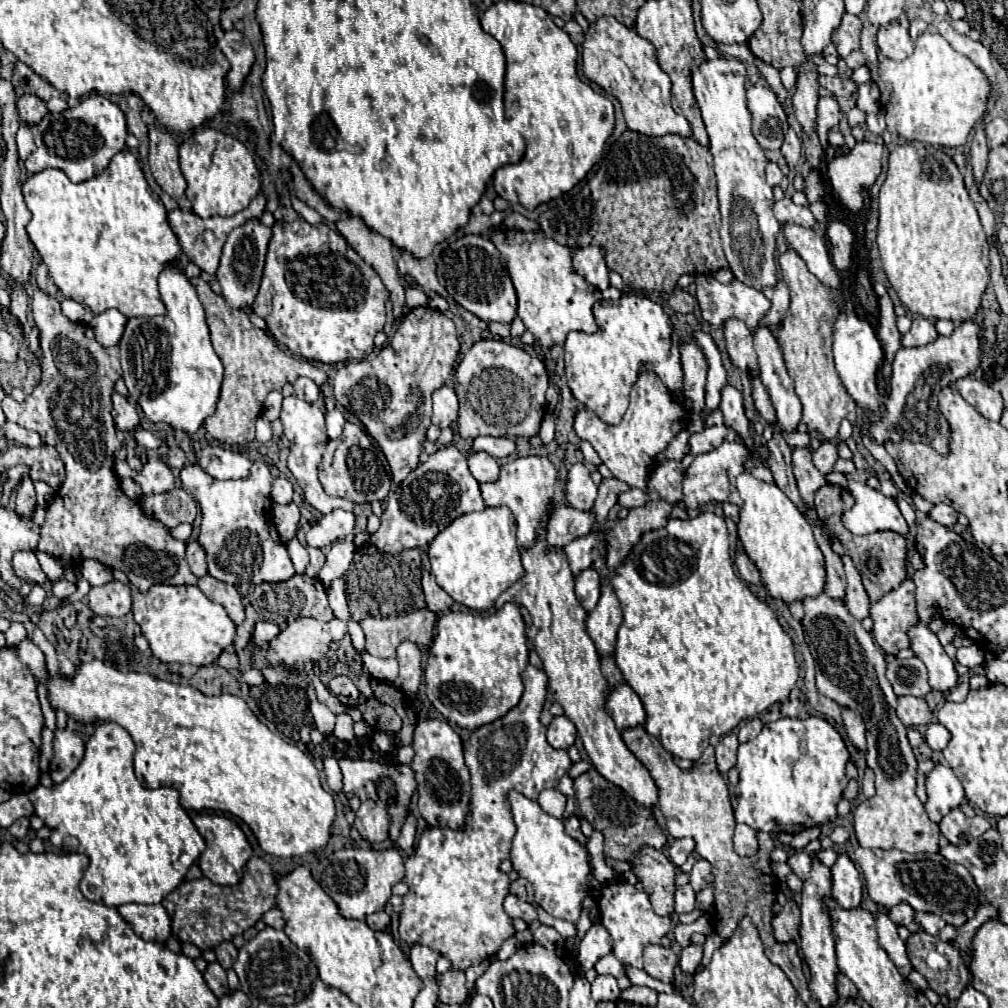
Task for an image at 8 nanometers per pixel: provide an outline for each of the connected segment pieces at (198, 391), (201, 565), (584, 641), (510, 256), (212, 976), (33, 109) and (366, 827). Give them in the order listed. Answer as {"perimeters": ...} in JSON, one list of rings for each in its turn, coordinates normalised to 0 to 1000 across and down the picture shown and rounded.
{"perimeters":[[[[167,263],[161,267],[157,285],[165,303],[165,314],[173,322],[153,322],[149,326],[149,314],[127,316],[119,336],[119,358],[123,368],[145,368],[137,402],[151,420],[169,420],[177,428],[192,430],[214,406],[222,364],[208,340],[200,301],[181,265]]],[[[187,537],[187,543],[185,543],[185,553],[187,553],[187,559],[188,559],[188,564],[194,572],[200,572],[204,570],[204,547],[200,545],[200,541],[196,541],[196,537]]],[[[538,525],[534,527],[534,537],[518,549],[518,561],[520,570],[492,594],[490,604],[496,604],[500,598],[510,596],[526,606],[528,616],[534,624],[534,630],[530,632],[530,642],[532,648],[536,646],[534,650],[544,670],[548,689],[560,701],[560,709],[571,719],[573,731],[577,733],[587,759],[601,775],[609,777],[633,799],[647,805],[653,797],[653,781],[649,779],[645,765],[619,739],[607,711],[599,705],[603,678],[595,666],[593,646],[581,628],[583,608],[577,604],[569,590],[569,570],[565,566],[560,547],[542,543]]],[[[492,229],[486,239],[502,257],[506,277],[514,293],[514,314],[540,344],[560,342],[563,328],[593,328],[587,303],[597,297],[595,289],[567,269],[565,245],[554,243],[538,229]]],[[[216,953],[206,955],[206,959],[204,959],[204,963],[202,963],[202,971],[204,971],[206,979],[210,981],[210,985],[216,987],[216,989],[228,983],[226,973],[224,973],[224,963],[220,961],[220,957],[218,957]]],[[[22,94],[22,96],[18,96],[18,112],[20,112],[22,120],[36,124],[48,112],[48,106],[40,96]]],[[[361,795],[353,805],[351,820],[367,836],[381,834],[385,830],[385,818],[387,818],[387,811],[383,803],[375,801],[371,795]]]]}

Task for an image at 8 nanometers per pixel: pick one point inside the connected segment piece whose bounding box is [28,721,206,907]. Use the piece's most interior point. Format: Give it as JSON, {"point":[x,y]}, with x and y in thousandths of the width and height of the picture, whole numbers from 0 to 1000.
{"point":[139,835]}

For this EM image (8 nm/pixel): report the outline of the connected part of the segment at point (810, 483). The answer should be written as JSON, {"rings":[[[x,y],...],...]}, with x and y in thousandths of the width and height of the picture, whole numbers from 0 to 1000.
{"rings":[[[788,445],[786,461],[788,461],[788,471],[790,471],[790,479],[792,479],[796,497],[800,497],[800,501],[804,501],[804,505],[808,505],[808,489],[819,479],[819,475],[808,463],[806,447],[804,445]]]}

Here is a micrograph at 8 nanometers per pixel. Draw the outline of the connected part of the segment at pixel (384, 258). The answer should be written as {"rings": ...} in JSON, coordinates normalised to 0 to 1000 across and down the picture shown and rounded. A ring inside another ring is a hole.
{"rings":[[[345,213],[333,221],[333,227],[341,233],[341,237],[353,247],[353,251],[367,261],[377,273],[379,281],[387,289],[387,299],[391,303],[391,314],[399,314],[401,303],[401,281],[395,273],[395,265],[389,255],[389,239],[381,233],[363,225],[363,221],[355,213]]]}

